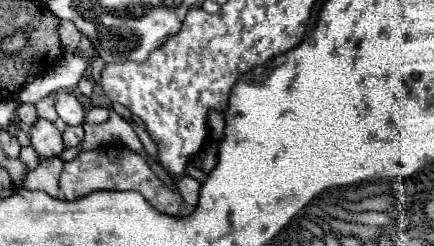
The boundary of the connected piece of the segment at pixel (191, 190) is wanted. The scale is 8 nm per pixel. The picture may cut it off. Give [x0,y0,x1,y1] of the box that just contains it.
[174,176,200,206]

